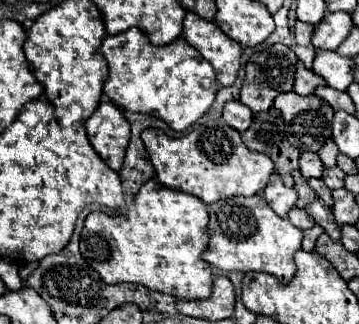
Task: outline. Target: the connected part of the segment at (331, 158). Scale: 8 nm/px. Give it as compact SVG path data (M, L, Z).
M327 139L327 143L319 149L321 163L323 163L325 167L335 167L335 157L337 157L337 153L339 153L339 149L337 149L335 141L333 141L333 139Z

